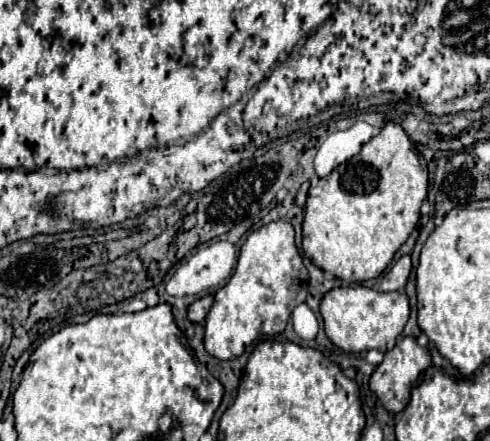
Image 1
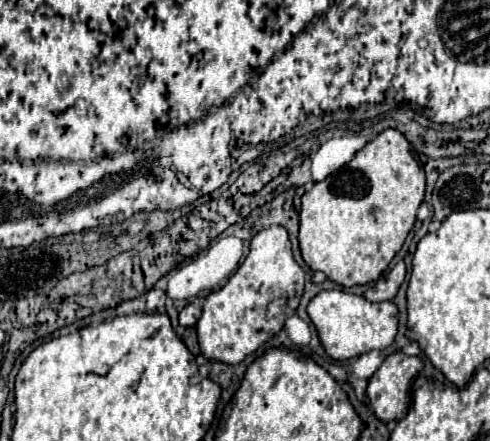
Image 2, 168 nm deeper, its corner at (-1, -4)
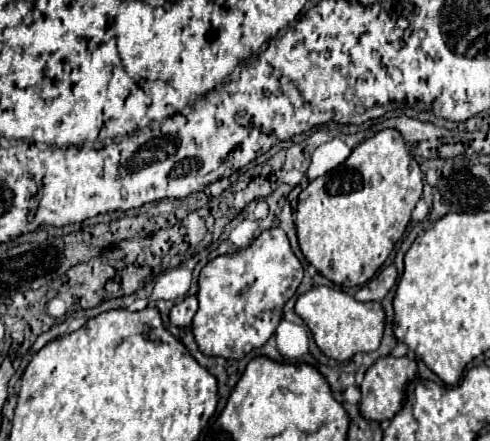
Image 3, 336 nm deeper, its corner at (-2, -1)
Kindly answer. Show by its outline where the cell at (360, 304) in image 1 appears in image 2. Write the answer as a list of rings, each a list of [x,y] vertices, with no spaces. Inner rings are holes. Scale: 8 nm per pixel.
[[[331,289],[331,291],[321,291],[315,295],[307,307],[307,313],[317,327],[319,339],[333,359],[353,359],[363,353],[369,353],[373,349],[387,349],[395,335],[397,335],[397,323],[399,323],[399,309],[393,301],[381,301],[381,303],[371,303],[361,295],[353,295],[347,291]]]

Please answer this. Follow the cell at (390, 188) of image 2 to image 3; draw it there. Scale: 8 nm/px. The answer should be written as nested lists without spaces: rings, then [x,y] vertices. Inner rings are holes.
[[[382,130],[370,140],[358,144],[352,154],[328,174],[312,180],[298,196],[296,208],[296,232],[304,258],[328,280],[338,286],[362,286],[384,264],[394,244],[402,238],[410,212],[422,196],[422,172],[416,160],[410,156],[402,134],[398,130]]]

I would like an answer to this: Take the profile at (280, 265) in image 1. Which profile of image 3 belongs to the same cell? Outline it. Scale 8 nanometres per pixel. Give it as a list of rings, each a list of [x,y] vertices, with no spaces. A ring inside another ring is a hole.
[[[274,226],[264,230],[258,238],[250,242],[248,248],[242,248],[234,254],[222,254],[210,260],[198,276],[198,312],[192,322],[192,332],[196,344],[206,356],[222,358],[244,358],[254,348],[260,348],[274,334],[274,326],[282,320],[282,306],[290,296],[294,296],[298,284],[302,282],[302,264],[290,248],[288,236],[282,228]]]

